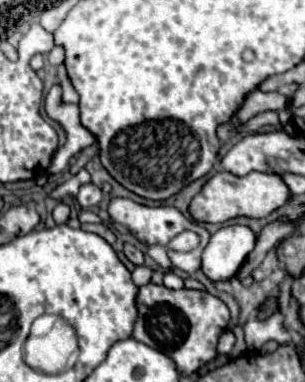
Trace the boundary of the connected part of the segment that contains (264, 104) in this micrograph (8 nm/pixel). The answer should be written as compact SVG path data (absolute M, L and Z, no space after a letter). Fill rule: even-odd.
M253 90L253 92L245 98L243 106L235 112L233 122L247 124L253 116L257 116L257 114L261 114L261 112L283 110L283 98L287 98L287 96L283 96L283 94L279 94L279 92L273 92L273 94L269 92L269 94L265 94L265 92L261 92L261 90Z

